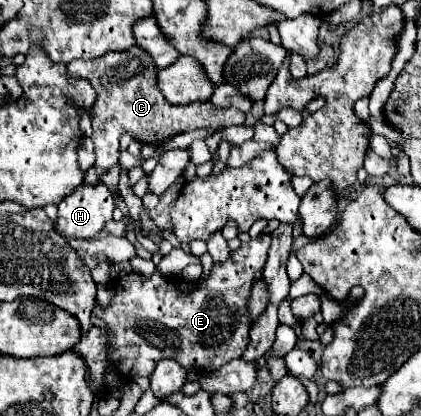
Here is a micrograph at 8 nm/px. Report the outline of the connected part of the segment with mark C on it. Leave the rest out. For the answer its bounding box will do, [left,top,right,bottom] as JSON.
[68,47,246,185]

